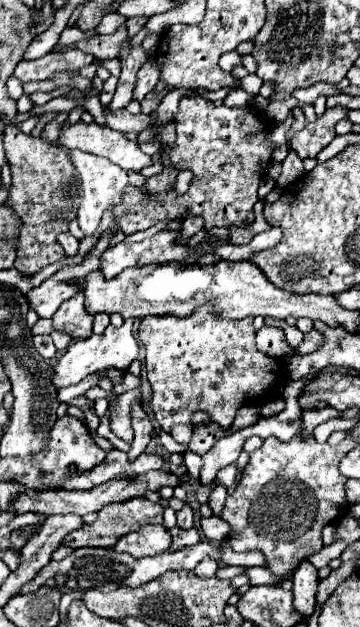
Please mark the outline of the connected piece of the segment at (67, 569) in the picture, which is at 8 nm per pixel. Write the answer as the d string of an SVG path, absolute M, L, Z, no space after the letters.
M202 541L202 543L196 543L192 547L184 547L180 551L164 551L156 557L144 557L144 559L136 559L132 555L126 555L126 553L114 553L110 549L92 549L92 547L84 547L84 549L76 549L72 551L66 559L62 561L50 561L30 583L26 583L22 587L20 593L30 593L30 591L36 591L38 587L42 587L48 579L52 579L54 575L66 575L66 577L76 577L78 579L78 585L80 589L90 589L94 585L94 589L100 589L100 591L114 591L118 587L138 587L142 583L148 583L152 579L156 579L158 575L166 573L166 571L172 571L172 569L194 569L204 557L214 557L218 561L220 567L224 567L224 563L220 561L220 549L218 545L210 543L210 541Z

